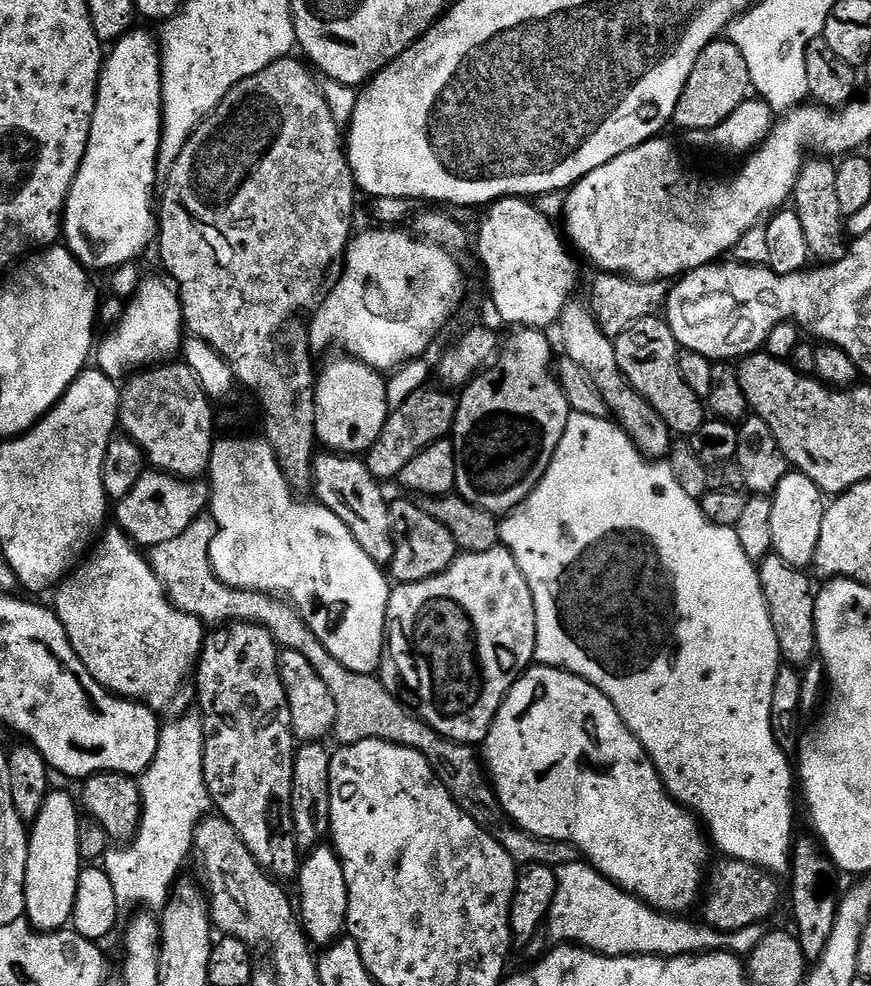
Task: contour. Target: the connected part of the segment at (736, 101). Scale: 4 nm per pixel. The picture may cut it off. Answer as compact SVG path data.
M727 38L712 40L702 50L702 54L698 54L698 62L694 62L694 70L690 70L690 78L686 78L682 98L678 98L678 106L672 115L675 127L685 128L685 133L688 134L709 132L711 128L726 122L726 118L730 118L730 114L734 114L734 110L738 110L738 106L742 106L742 102L749 99L752 91L750 70L746 66L746 58L742 58L742 50L738 50L738 46L734 46Z

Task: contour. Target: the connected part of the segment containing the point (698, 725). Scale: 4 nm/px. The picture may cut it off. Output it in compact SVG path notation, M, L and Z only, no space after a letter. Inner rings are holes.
M572 412L566 422L566 430L562 434L562 442L558 446L558 450L554 454L554 458L550 462L550 466L546 470L546 474L542 478L542 482L538 482L538 486L532 491L527 498L521 503L519 508L507 513L499 521L500 525L500 544L512 553L513 558L518 562L518 566L522 570L522 574L526 578L526 582L530 586L530 594L534 598L534 610L536 611L536 655L535 659L541 665L550 668L562 668L565 672L573 672L575 676L581 676L586 682L590 682L598 690L602 690L602 694L606 694L606 698L610 698L610 702L614 702L614 706L618 710L618 714L626 722L626 726L631 732L639 738L642 746L647 750L648 757L654 762L654 766L660 772L660 776L664 780L665 786L668 788L672 799L683 804L685 808L691 810L702 821L703 827L706 829L707 835L710 837L711 843L716 844L724 851L725 857L733 860L746 861L748 864L758 865L759 868L771 872L775 876L787 875L791 871L791 855L794 851L794 822L796 822L796 812L788 812L788 806L794 802L792 795L792 784L794 788L794 768L788 765L790 760L789 753L783 752L778 746L778 742L774 738L774 730L772 729L772 715L770 714L770 701L774 698L774 678L778 678L778 670L781 666L780 647L778 646L778 634L774 634L774 622L770 622L770 610L766 606L766 598L762 594L762 586L760 585L760 574L757 565L746 551L743 550L741 542L739 542L738 534L735 528L727 528L726 526L718 526L714 522L710 522L710 518L706 518L706 514L702 514L700 505L697 500L690 498L682 486L679 485L679 479L671 463L661 462L656 458L649 458L643 452L639 452L636 443L628 435L619 424L611 419L603 416L591 416L590 414L582 414L581 412Z

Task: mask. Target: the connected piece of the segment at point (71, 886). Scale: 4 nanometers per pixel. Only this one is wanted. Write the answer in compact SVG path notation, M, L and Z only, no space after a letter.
M53 791L44 799L42 810L36 816L28 842L24 911L26 919L37 932L59 932L69 927L76 895L82 890L78 850L78 830L81 809L64 792Z

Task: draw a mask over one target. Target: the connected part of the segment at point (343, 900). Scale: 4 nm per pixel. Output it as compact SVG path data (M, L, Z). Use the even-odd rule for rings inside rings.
M317 846L311 849L300 865L299 880L298 915L304 926L305 936L316 946L331 946L337 943L348 922L348 887L344 867L340 864L336 849L331 846Z

